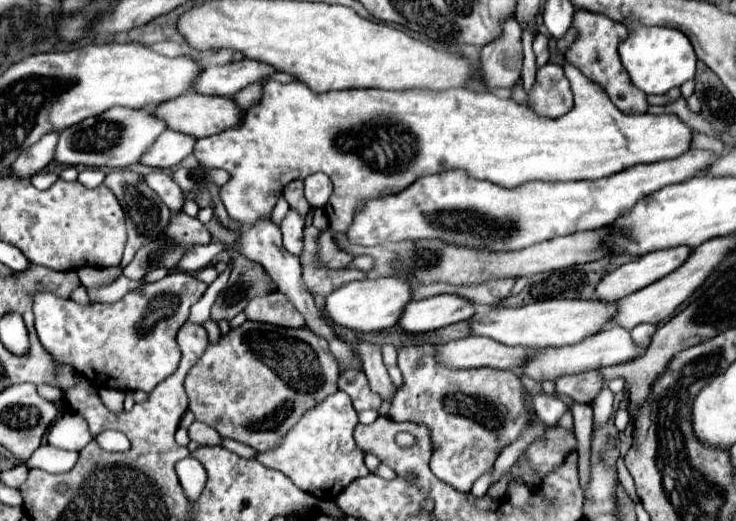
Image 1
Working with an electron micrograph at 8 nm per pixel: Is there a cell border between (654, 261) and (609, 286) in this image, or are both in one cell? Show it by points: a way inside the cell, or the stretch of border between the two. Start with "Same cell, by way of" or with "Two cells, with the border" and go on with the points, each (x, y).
Same cell, by way of (632, 282)

